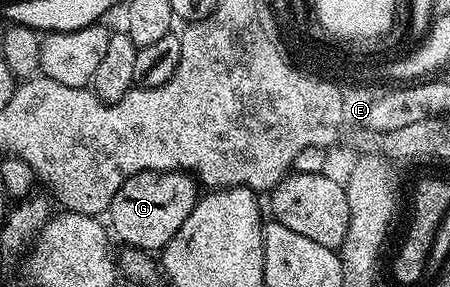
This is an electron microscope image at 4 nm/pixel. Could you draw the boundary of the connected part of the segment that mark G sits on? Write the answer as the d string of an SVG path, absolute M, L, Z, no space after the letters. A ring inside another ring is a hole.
M142 172L133 174L117 190L109 209L110 227L135 250L158 253L181 230L185 218L195 209L197 184L185 172Z

